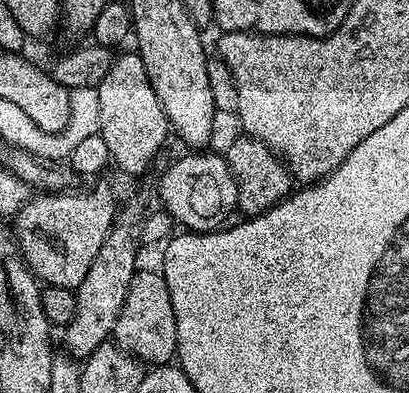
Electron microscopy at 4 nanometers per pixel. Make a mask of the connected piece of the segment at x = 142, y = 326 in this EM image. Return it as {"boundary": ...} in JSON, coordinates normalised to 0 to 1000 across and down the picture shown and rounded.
{"boundary":[[[337,690],[328,702],[320,728],[311,738],[311,758],[301,768],[301,789],[291,789],[291,809],[276,832],[274,863],[286,883],[303,896],[333,906],[337,916],[364,931],[403,931],[433,903],[433,812],[428,789],[418,779],[418,748],[408,738],[408,718],[391,690]]]}

